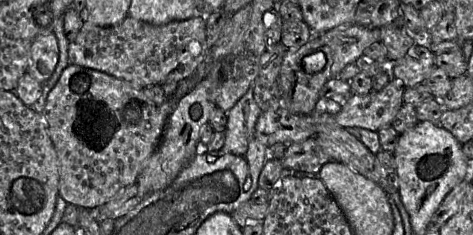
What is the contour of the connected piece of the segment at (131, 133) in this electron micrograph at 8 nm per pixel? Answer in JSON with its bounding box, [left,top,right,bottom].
[41,64,174,208]

